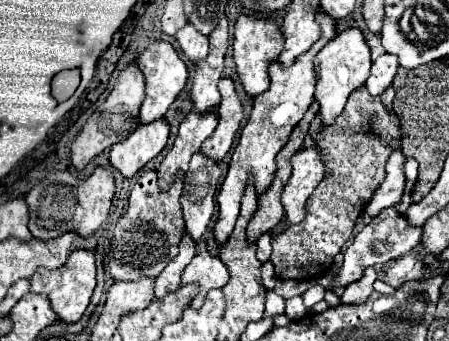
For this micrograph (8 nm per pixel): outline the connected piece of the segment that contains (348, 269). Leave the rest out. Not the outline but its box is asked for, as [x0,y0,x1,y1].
[317,159,423,289]

